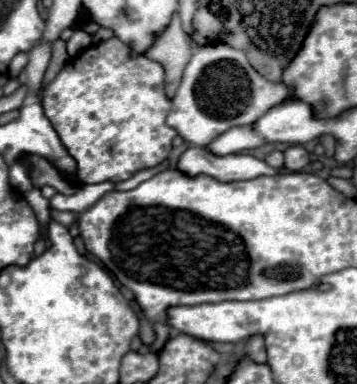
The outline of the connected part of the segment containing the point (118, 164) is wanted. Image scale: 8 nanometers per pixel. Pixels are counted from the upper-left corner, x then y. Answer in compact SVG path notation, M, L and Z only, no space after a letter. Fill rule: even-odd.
M117 37L95 43L87 47L83 55L69 61L43 91L43 109L47 119L51 119L51 125L55 127L63 147L67 147L75 163L79 163L79 175L75 175L75 179L71 179L71 175L63 175L75 185L93 185L105 181L119 183L143 169L153 169L169 157L171 141L177 135L177 131L165 123L171 101L165 97L163 67L145 55L131 57L129 47Z

